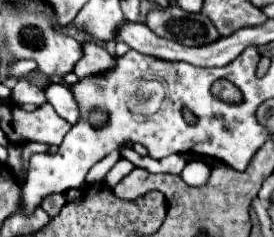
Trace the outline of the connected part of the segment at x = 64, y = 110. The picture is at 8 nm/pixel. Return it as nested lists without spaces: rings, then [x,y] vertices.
[[[46,82],[44,94],[46,94],[48,102],[54,106],[54,110],[56,110],[64,120],[68,120],[70,124],[74,124],[74,122],[78,120],[76,102],[72,100],[72,94],[70,94],[70,90],[68,90],[64,84],[60,84],[60,82]]]

